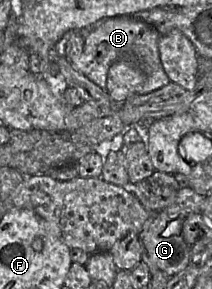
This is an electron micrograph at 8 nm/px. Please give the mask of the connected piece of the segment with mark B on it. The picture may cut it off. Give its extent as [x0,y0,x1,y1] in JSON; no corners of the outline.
[69,16,170,94]

